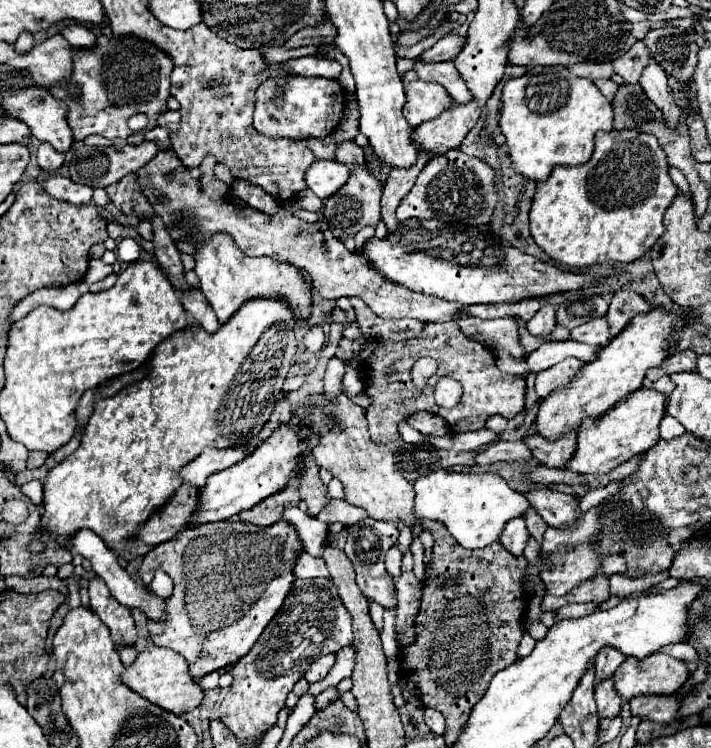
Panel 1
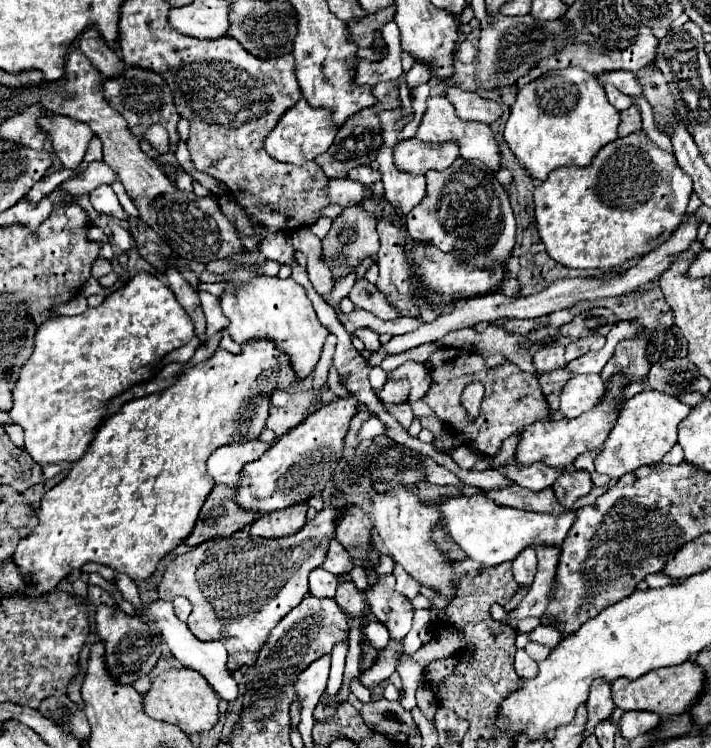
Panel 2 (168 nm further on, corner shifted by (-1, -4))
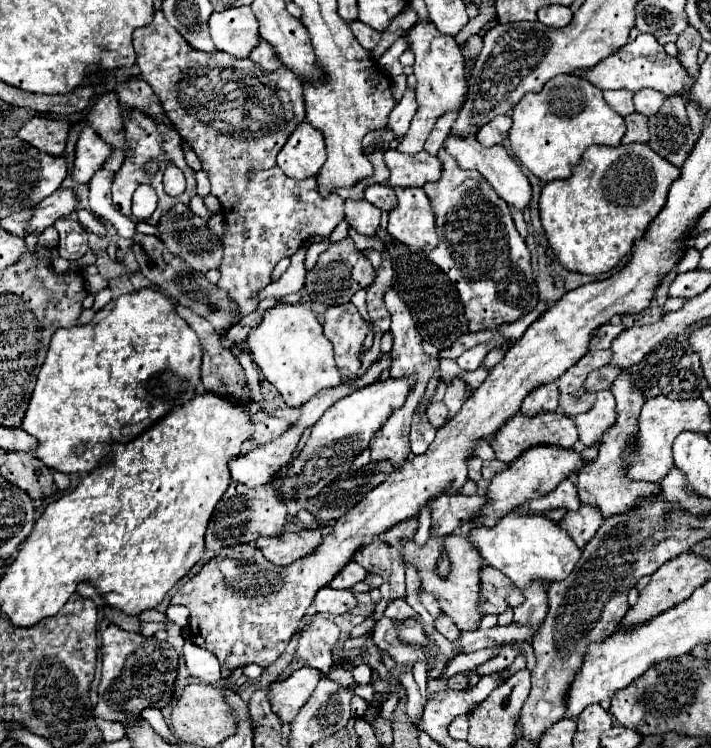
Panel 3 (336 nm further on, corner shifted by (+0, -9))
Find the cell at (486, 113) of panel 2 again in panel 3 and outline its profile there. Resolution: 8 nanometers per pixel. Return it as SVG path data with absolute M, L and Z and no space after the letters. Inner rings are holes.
M500 115L496 117L492 123L484 125L484 129L480 129L480 133L476 135L476 139L484 145L484 147L492 147L492 145L502 145L504 139L508 137L508 131L512 127L510 117Z

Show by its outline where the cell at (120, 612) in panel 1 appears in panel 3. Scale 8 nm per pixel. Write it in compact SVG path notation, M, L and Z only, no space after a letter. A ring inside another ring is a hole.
M102 621L102 681L98 687L96 717L116 723L132 723L146 707L162 709L174 699L178 653L168 641L128 633L110 621Z

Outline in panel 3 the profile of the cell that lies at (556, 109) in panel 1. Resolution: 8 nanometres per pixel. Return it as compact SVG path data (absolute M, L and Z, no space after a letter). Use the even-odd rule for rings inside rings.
M558 75L540 93L526 93L520 103L512 109L512 129L510 129L510 145L514 155L520 159L524 167L528 167L540 181L552 181L552 179L568 179L572 175L572 167L580 161L582 153L590 145L620 145L626 125L622 115L618 115L610 105L606 105L602 91L588 83L586 79L580 79L576 75Z

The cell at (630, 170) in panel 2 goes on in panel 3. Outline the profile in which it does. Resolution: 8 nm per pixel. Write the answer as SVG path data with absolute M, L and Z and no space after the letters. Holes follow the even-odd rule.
M644 143L618 147L588 147L572 175L562 181L550 181L548 185L544 185L540 195L540 219L556 259L570 271L590 275L606 273L616 267L620 259L630 253L634 241L644 235L648 223L662 211L670 185L680 177L678 173L678 167L658 157Z

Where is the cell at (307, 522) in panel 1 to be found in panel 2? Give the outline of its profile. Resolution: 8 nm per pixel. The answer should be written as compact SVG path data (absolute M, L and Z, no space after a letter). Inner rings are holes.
M331 540L329 542L329 552L327 552L327 558L323 562L323 568L335 576L341 576L341 574L347 574L353 564L351 564L351 558L347 554L347 550L341 546L341 542L337 540Z

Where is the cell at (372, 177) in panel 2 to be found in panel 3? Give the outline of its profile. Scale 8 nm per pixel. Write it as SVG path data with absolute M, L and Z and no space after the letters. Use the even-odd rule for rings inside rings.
M370 185L366 189L366 201L374 207L390 213L396 207L396 193L394 189L388 189L388 185Z

